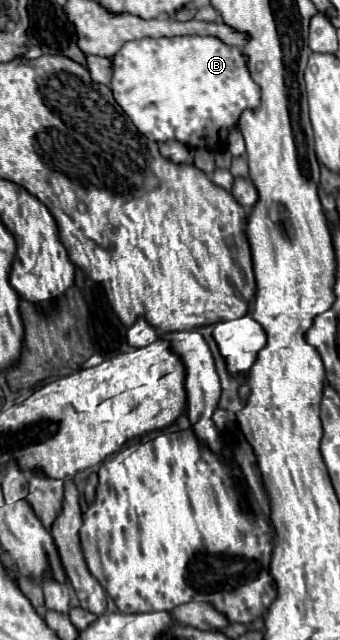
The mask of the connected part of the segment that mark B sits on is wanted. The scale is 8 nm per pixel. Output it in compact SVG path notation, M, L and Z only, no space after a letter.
M161 37L125 43L113 57L111 91L115 101L133 121L133 125L149 139L163 143L177 139L189 147L205 147L219 151L225 147L229 129L239 121L245 109L255 109L261 99L257 83L245 69L245 55L239 47L229 47L215 37Z

